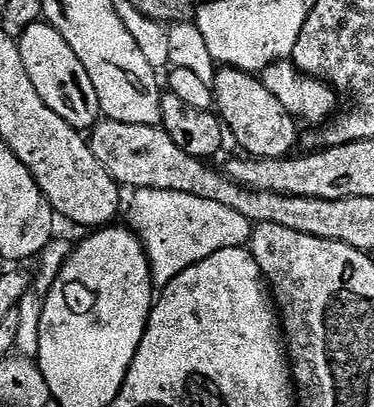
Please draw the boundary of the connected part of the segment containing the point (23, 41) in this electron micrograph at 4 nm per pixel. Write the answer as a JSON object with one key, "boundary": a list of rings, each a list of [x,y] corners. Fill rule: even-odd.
{"boundary":[[[40,21],[29,25],[23,35],[18,36],[18,47],[22,64],[37,89],[37,94],[49,109],[53,109],[58,117],[64,119],[69,126],[83,133],[100,122],[101,112],[97,101],[97,91],[93,89],[93,81],[89,81],[89,73],[85,73],[85,65],[77,61],[77,53],[69,49],[69,41],[57,33],[50,23]]]}

